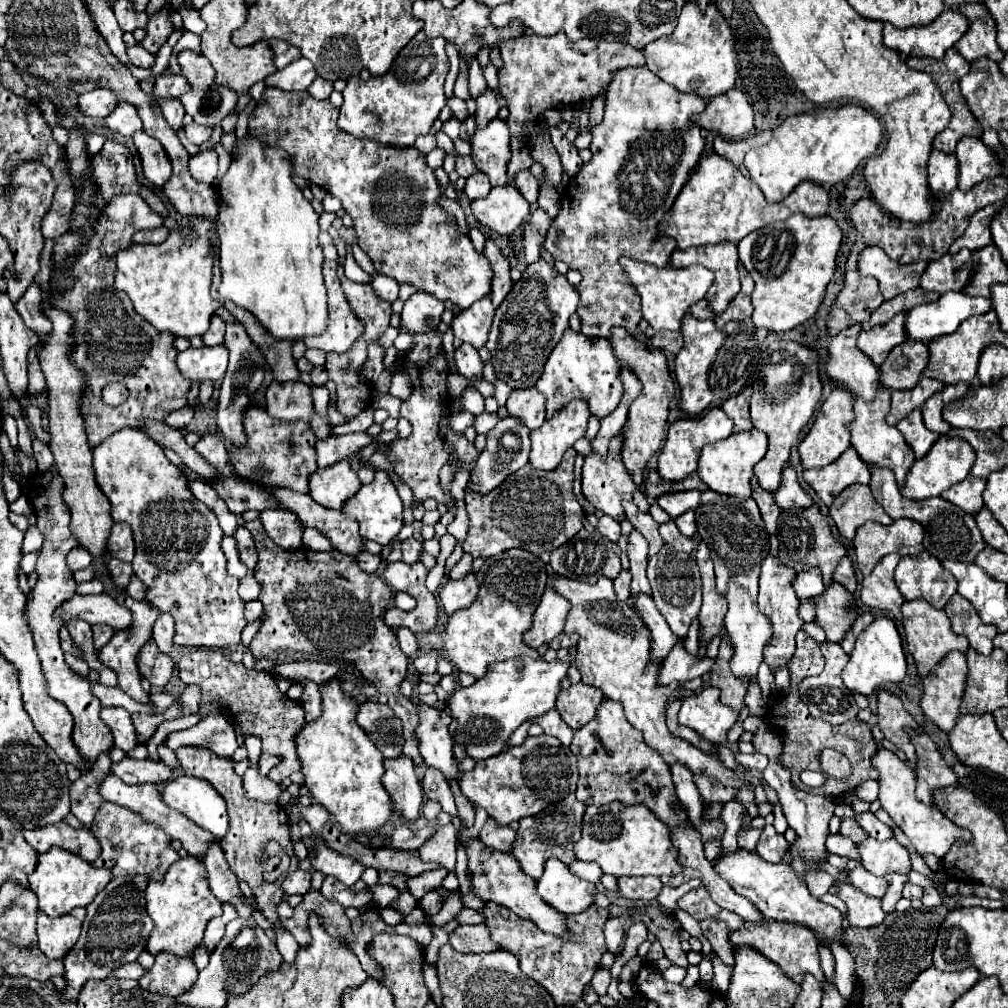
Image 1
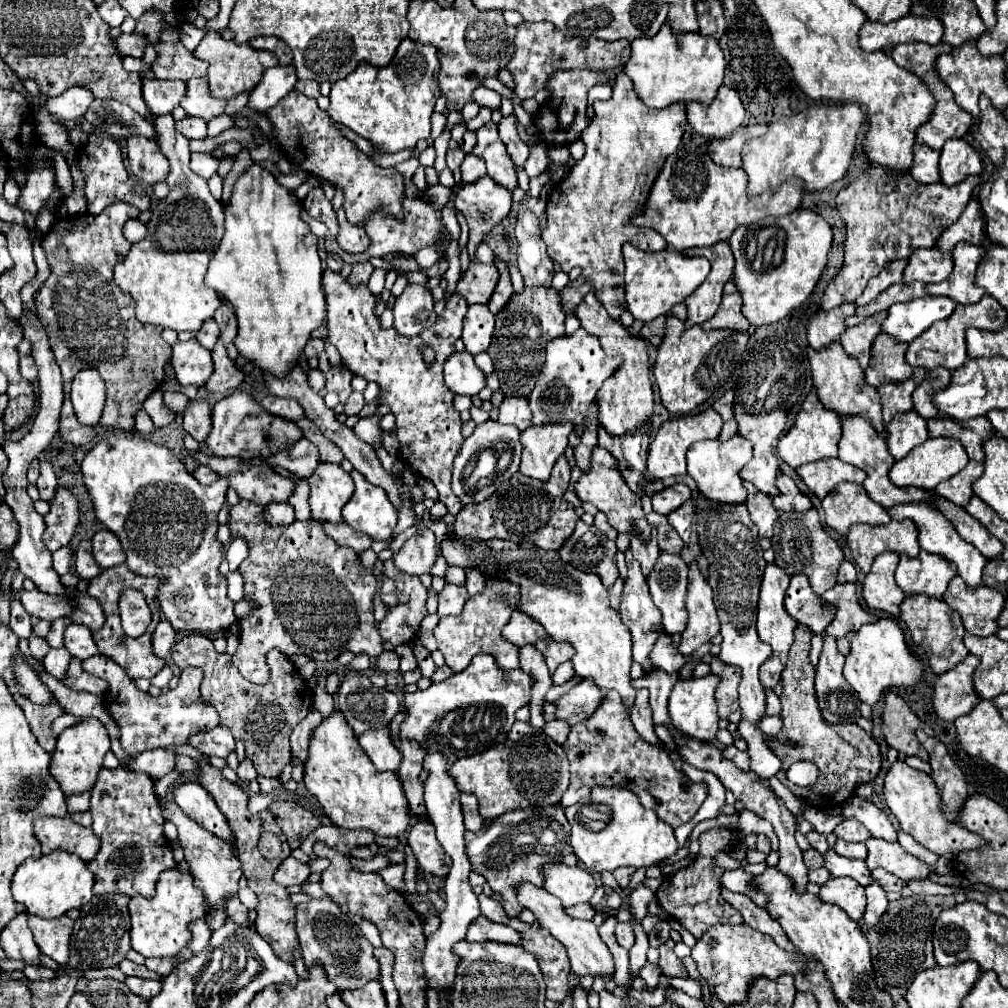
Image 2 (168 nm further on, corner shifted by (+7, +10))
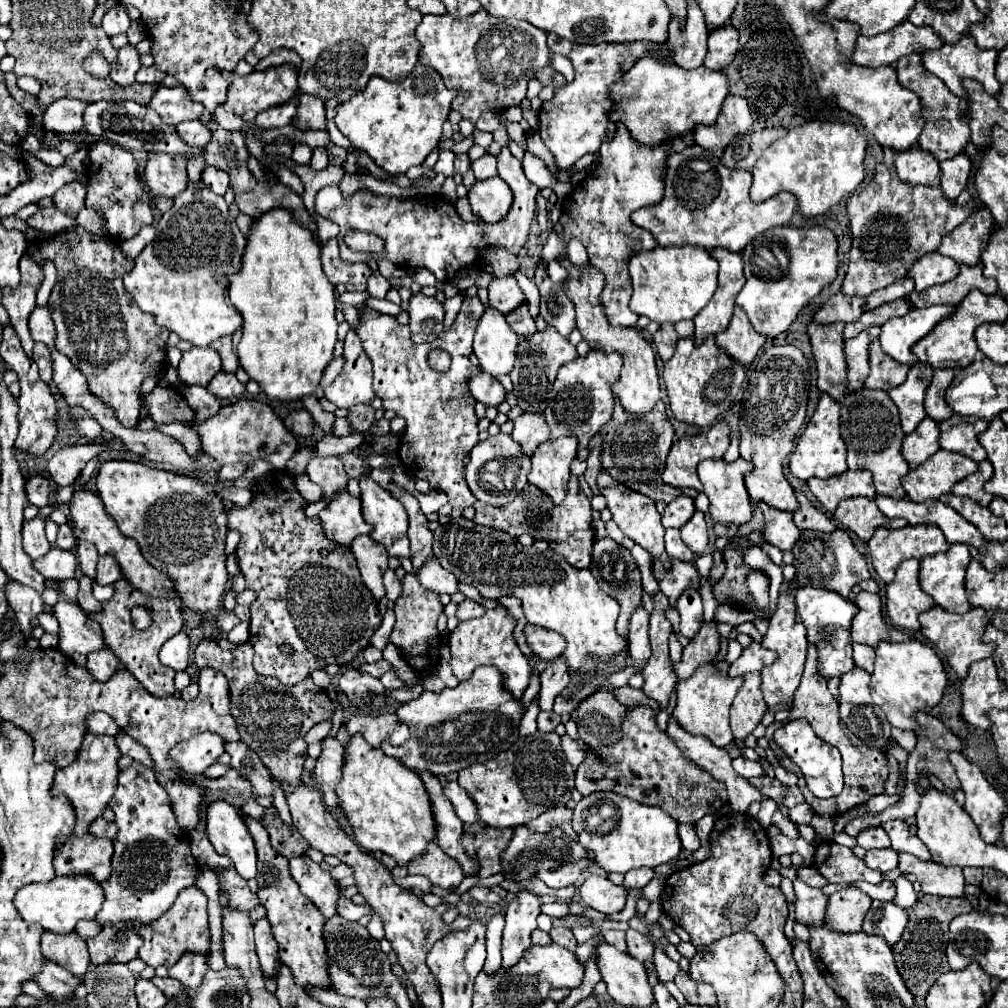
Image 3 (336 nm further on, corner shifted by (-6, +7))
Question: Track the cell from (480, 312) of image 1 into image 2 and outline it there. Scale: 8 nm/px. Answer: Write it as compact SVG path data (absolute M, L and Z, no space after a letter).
M483 303L469 305L469 311L463 319L463 335L461 335L465 349L471 355L487 351L491 343L493 327L495 327L495 315L489 311L487 305Z

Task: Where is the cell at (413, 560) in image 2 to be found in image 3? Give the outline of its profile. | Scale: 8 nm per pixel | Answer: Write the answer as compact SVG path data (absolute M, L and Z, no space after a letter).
M432 556L424 566L422 570L418 572L418 580L422 586L426 586L428 590L434 590L438 594L454 594L458 592L458 580L452 572L444 570L440 566L440 562L436 562L436 558Z

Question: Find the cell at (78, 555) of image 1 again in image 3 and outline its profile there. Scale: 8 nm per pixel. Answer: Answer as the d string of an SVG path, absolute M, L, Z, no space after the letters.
M50 550L42 560L34 560L32 566L48 580L66 580L76 574L76 556L66 550Z

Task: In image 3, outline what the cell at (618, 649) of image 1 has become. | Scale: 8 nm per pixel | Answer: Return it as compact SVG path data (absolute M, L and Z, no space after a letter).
M462 516L434 530L432 550L446 570L450 570L460 582L472 584L484 598L514 594L522 600L524 616L530 624L562 634L568 642L562 658L570 670L580 668L584 662L608 662L628 646L628 642L614 630L620 612L618 602L600 590L590 570L572 568L554 550L538 552L534 546L526 548L510 534L480 526Z

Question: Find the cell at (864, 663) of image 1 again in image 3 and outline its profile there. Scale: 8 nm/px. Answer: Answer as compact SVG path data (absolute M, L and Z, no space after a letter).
M908 640L908 642L882 642L876 648L876 664L870 682L872 702L884 710L888 722L894 728L912 732L920 730L920 724L916 722L916 712L940 704L946 684L948 676L942 666L942 660L928 644Z

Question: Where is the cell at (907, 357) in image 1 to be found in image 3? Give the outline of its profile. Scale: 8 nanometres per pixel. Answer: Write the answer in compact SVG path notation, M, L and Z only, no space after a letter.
M874 338L868 346L870 354L870 374L864 382L866 388L876 388L876 390L888 390L888 386L900 386L906 380L906 374L910 366L896 366L888 354L880 350L878 338Z

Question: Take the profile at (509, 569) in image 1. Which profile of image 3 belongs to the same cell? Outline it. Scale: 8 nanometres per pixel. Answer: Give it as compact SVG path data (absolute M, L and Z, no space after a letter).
M492 608L492 610L486 610L486 614L480 618L460 622L456 630L450 634L450 652L452 652L450 666L454 676L462 682L462 680L468 680L474 668L478 666L494 666L504 676L504 688L510 690L512 698L516 700L522 698L522 692L528 686L532 668L514 640L514 634L512 634L514 626L516 626L516 620L508 616L504 608Z

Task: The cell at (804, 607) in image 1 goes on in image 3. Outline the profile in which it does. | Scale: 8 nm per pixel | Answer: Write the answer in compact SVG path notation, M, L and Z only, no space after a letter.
M840 528L832 534L804 530L800 536L800 542L796 542L792 554L794 554L796 578L804 586L832 590L832 592L838 592L840 596L848 598L848 594L852 592L852 588L856 584L860 584L862 580L870 580L870 572L868 572L864 556L854 548L850 536Z

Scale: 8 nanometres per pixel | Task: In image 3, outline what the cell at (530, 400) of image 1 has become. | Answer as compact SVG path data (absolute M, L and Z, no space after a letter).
M524 412L520 418L516 418L512 440L520 444L524 456L530 456L542 442L550 440L550 430L544 416Z

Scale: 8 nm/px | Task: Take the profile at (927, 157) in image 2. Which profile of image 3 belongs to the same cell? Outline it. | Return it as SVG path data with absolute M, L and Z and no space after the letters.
M912 146L904 152L894 154L894 166L898 172L898 178L902 182L908 182L912 186L938 186L940 184L940 166L932 154L920 150L918 146Z

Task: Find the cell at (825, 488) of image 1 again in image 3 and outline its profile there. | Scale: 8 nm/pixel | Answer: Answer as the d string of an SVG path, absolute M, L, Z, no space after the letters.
M848 470L844 474L820 480L820 478L810 478L808 482L810 492L816 496L816 500L828 510L834 512L840 500L846 498L856 498L864 496L872 500L876 496L876 490L872 486L872 474L864 470Z

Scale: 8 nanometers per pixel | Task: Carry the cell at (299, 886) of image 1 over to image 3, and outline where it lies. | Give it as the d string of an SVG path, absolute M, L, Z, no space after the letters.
M298 856L290 860L290 874L298 882L302 894L306 894L314 902L324 918L332 918L336 914L338 882L332 880L328 872L324 872L310 858Z

